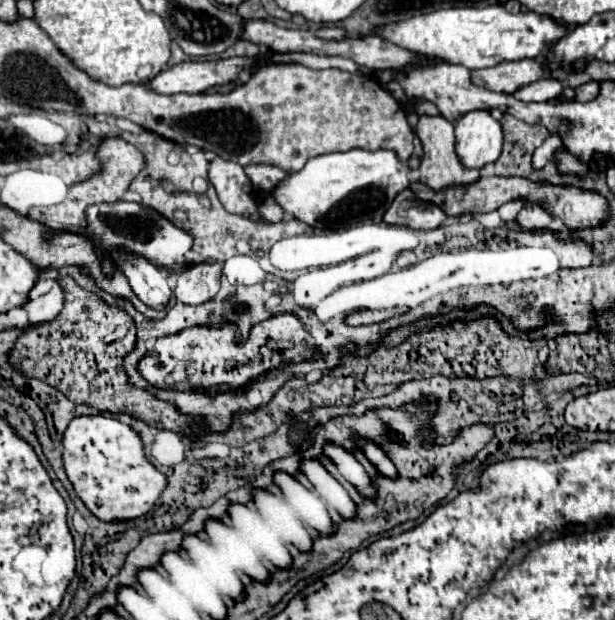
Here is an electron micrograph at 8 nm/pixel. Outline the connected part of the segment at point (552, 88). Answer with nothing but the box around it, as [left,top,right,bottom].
[513,78,563,102]

